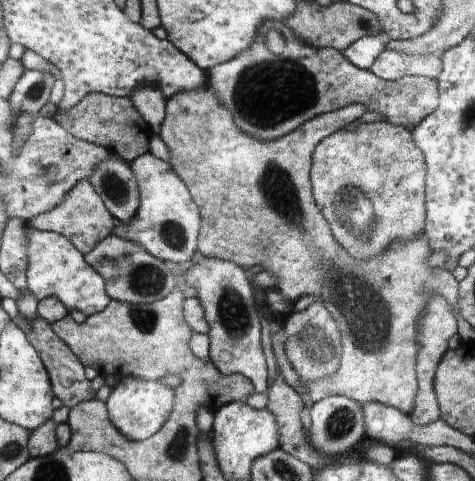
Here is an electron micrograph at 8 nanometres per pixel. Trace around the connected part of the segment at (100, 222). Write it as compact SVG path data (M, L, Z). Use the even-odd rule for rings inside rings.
M83 179L81 183L77 183L57 208L39 215L37 219L33 219L31 222L33 228L57 231L63 236L68 236L83 251L84 255L93 251L102 240L115 234L121 224L123 222L115 218L91 179Z

